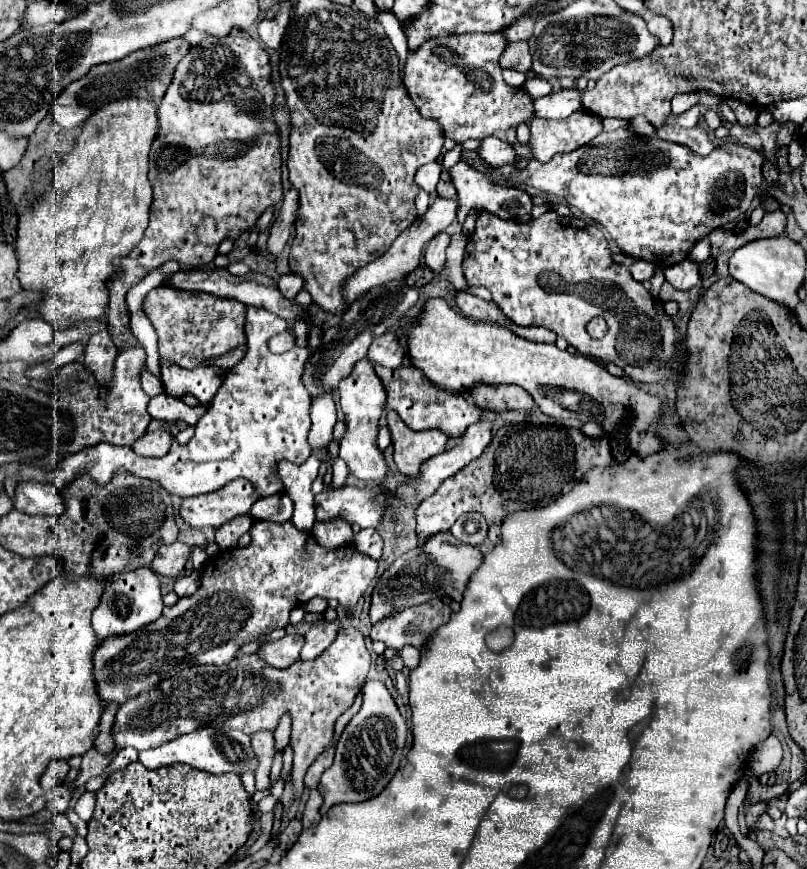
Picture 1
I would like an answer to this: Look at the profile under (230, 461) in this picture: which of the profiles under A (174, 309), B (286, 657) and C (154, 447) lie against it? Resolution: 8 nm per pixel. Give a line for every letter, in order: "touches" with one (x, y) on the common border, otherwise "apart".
A: touches (244, 326)
B: apart
C: touches (151, 456)

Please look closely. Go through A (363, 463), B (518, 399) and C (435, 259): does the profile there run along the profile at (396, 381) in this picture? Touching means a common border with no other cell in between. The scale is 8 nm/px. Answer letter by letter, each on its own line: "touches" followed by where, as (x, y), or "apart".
A: touches (382, 385)
B: touches (474, 402)
C: apart

